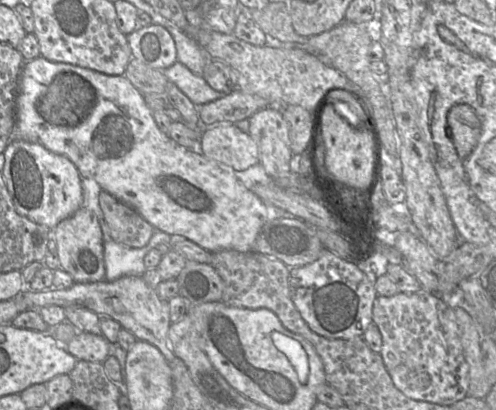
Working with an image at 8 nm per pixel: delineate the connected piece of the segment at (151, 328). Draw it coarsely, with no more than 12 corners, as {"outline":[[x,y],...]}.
{"outline":[[140,276],[22,291],[26,309],[108,315],[168,361],[169,303]]}

